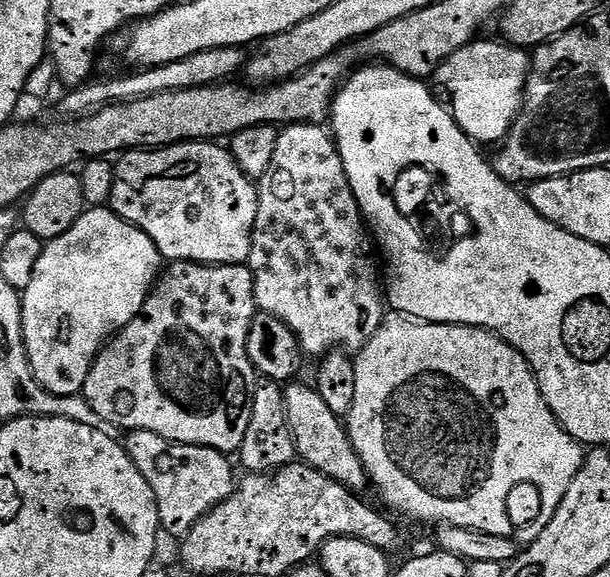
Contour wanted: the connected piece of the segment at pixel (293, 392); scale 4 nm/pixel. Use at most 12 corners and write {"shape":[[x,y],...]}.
{"shape":[[316,385],[284,387],[297,458],[354,492],[369,475]]}

